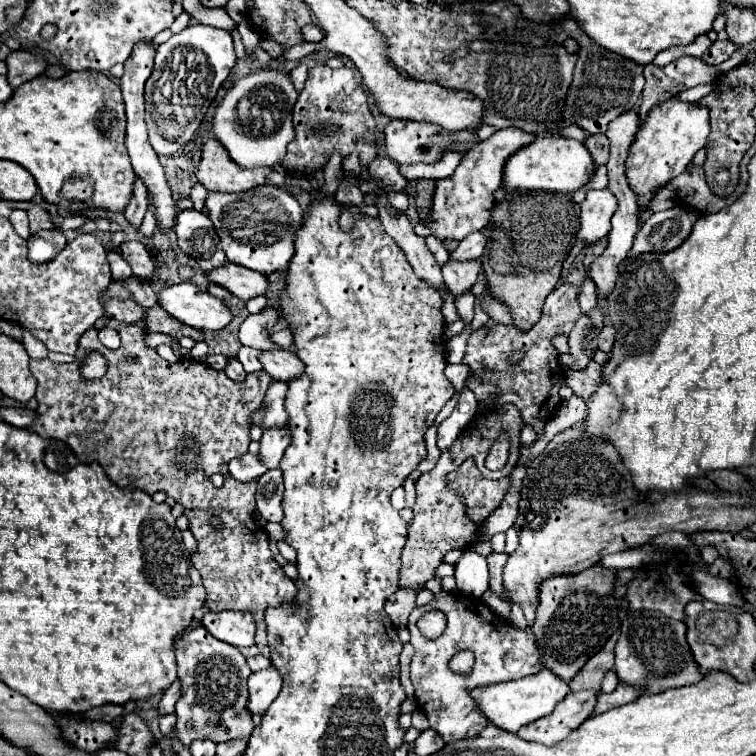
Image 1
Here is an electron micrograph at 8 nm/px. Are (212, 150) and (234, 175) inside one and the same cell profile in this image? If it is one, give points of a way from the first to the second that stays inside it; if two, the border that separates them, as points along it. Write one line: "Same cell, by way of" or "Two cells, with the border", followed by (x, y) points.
Same cell, by way of (222, 160)

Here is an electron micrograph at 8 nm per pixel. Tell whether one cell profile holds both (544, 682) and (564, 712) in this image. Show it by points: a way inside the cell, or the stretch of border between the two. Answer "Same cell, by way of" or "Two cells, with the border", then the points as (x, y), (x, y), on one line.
Two cells, with the border (517, 734), (521, 727), (552, 714), (555, 707), (570, 692)

